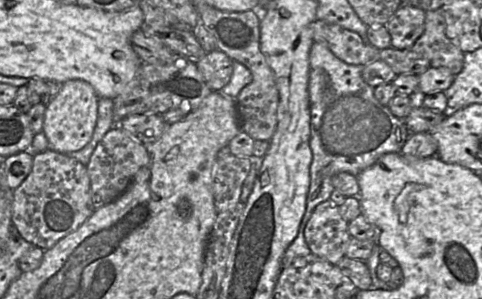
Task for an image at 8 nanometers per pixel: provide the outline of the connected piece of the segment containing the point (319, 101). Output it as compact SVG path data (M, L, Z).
M314 42L310 49L308 83L310 103L310 185L306 209L296 238L287 248L282 267L289 267L295 257L311 253L304 236L315 207L330 198L332 178L340 172L357 176L386 153L400 153L411 133L403 119L395 117L374 95L374 88L362 77L362 65L350 65L337 58L326 46Z

